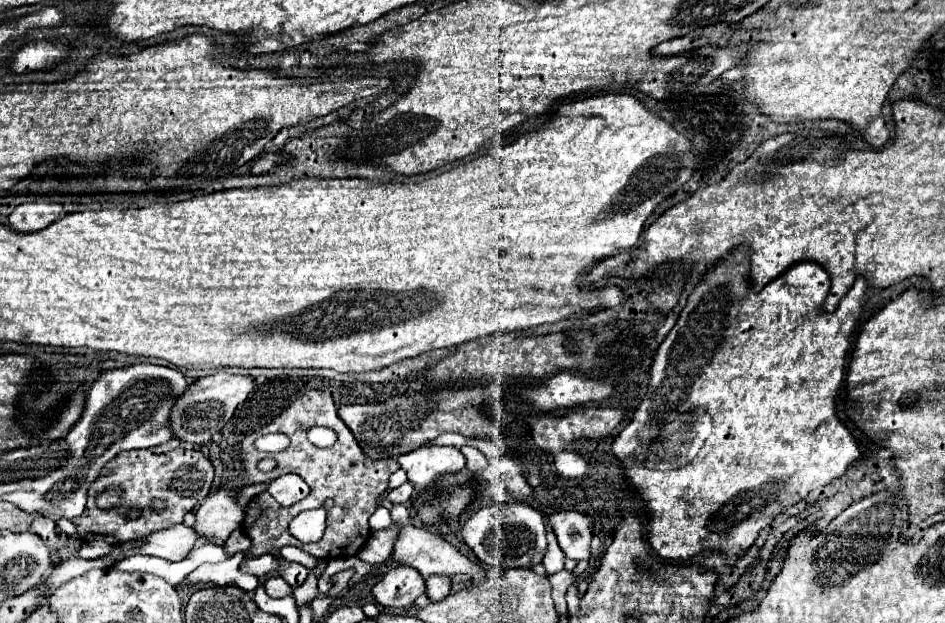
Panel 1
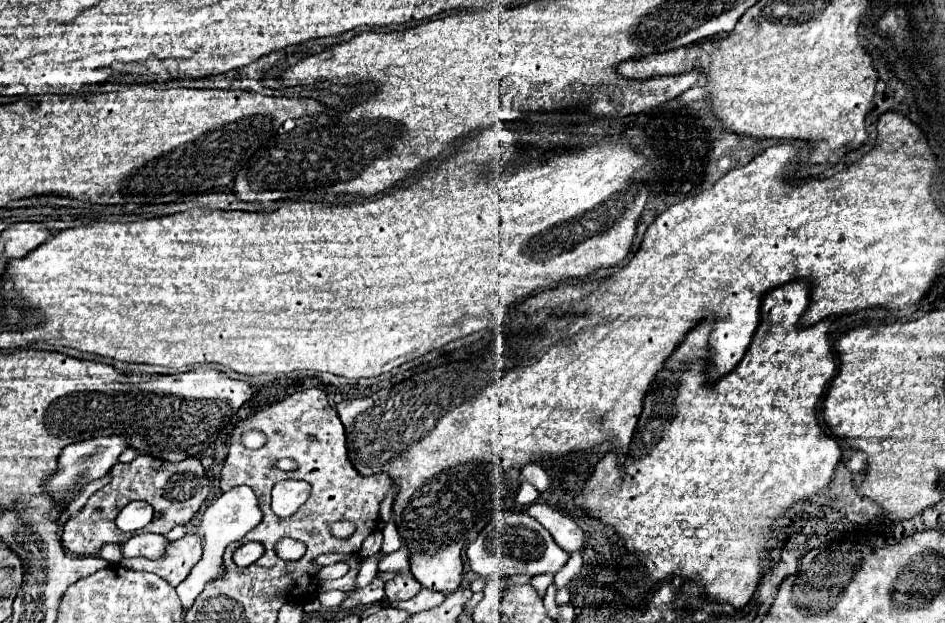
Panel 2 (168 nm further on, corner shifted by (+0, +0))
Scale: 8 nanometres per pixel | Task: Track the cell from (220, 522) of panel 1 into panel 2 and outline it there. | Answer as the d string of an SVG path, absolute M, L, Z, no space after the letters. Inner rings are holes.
M185 535L167 547L167 555L159 561L151 559L125 559L121 565L135 571L147 571L163 577L167 583L177 587L193 569L193 565L203 555L203 537L201 535Z

